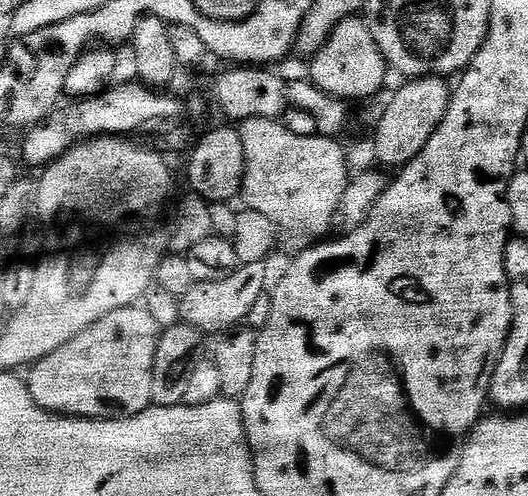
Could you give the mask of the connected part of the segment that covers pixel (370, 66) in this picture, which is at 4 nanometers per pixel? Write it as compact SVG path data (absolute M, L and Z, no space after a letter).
M352 17L345 20L344 23L339 23L335 32L328 37L326 45L313 56L310 63L310 81L323 90L325 94L344 101L367 99L370 95L377 94L382 89L383 82L387 79L387 71L389 72L388 60L385 58L379 44L372 37L370 27L359 17Z

